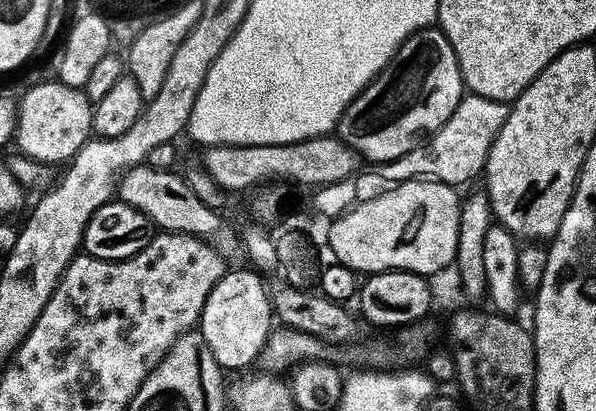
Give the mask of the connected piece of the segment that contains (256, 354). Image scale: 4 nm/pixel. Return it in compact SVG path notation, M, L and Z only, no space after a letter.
M252 268L226 272L215 283L207 295L201 312L199 331L205 337L207 347L215 355L222 370L245 369L261 356L261 349L267 343L269 334L275 325L275 314L270 290L265 285L260 272Z

